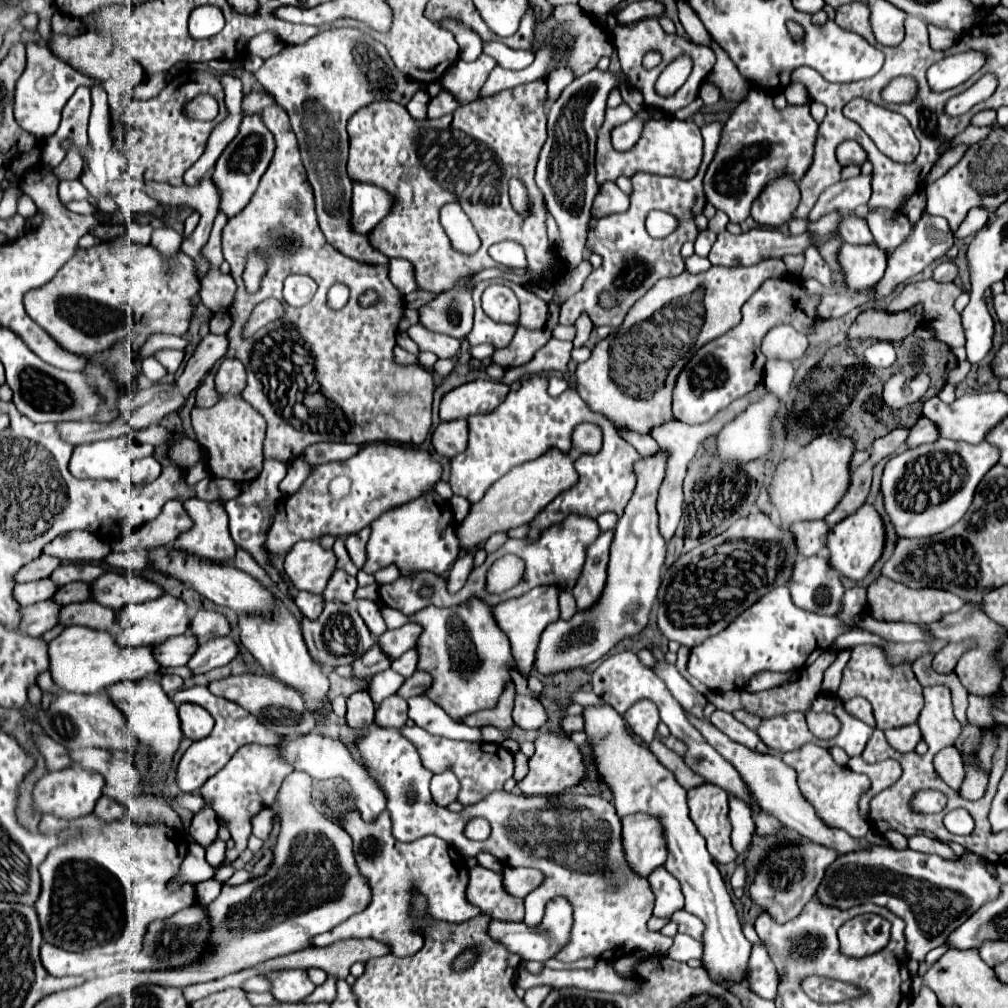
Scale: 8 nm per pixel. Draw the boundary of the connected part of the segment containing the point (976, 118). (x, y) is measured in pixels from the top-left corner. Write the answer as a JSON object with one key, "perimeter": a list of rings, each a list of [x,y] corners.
{"perimeter":[[[982,110],[972,116],[974,126],[990,126],[996,122],[996,110]]]}

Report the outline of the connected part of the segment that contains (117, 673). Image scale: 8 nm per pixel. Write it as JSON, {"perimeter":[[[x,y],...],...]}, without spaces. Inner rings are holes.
{"perimeter":[[[68,626],[58,638],[50,642],[48,654],[54,682],[62,690],[78,694],[104,692],[110,688],[110,684],[122,680],[142,680],[154,676],[160,670],[160,664],[154,660],[154,648],[118,648],[110,632],[86,626]]]}

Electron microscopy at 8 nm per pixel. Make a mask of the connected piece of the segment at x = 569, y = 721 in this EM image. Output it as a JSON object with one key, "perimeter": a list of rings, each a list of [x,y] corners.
{"perimeter":[[[566,716],[562,720],[562,728],[572,734],[572,732],[582,732],[584,730],[584,716]]]}

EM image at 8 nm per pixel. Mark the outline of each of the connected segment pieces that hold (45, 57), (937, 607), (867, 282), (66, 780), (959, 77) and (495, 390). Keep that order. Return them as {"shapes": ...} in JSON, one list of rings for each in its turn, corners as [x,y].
{"shapes":[[[[34,42],[26,44],[26,58],[28,58],[26,70],[18,78],[16,90],[14,90],[14,120],[22,130],[30,132],[34,138],[48,140],[58,130],[60,112],[64,104],[70,100],[70,96],[74,94],[74,90],[82,84],[92,88],[94,82],[98,84],[102,82],[98,78],[92,80],[72,68],[66,68],[66,64],[58,56],[54,56],[44,44],[34,44]]],[[[880,576],[874,584],[868,586],[868,606],[870,616],[876,620],[886,622],[914,622],[914,624],[928,624],[942,618],[946,612],[956,612],[962,608],[962,598],[954,596],[952,592],[946,592],[942,588],[910,588],[906,584],[892,582],[884,576]]],[[[844,244],[838,254],[840,268],[844,272],[846,288],[856,294],[872,288],[882,280],[884,266],[886,266],[886,254],[876,246],[852,246]]],[[[64,768],[46,774],[34,788],[34,804],[42,814],[54,814],[66,820],[86,816],[94,810],[96,800],[102,796],[102,776],[98,772],[86,772],[84,768]]],[[[970,50],[970,52],[946,56],[928,70],[928,84],[932,92],[944,92],[956,88],[958,84],[966,82],[974,72],[978,72],[982,64],[984,64],[982,52]]],[[[472,380],[450,390],[440,404],[440,420],[458,420],[472,414],[490,414],[508,396],[510,388],[496,380]]]]}

